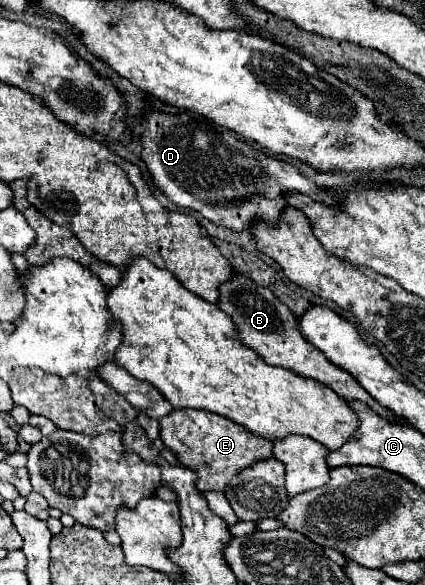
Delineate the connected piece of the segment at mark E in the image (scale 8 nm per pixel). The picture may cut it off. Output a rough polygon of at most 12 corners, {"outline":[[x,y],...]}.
{"outline":[[174,409],[164,445],[198,471],[200,491],[224,493],[272,443],[228,417]]}

